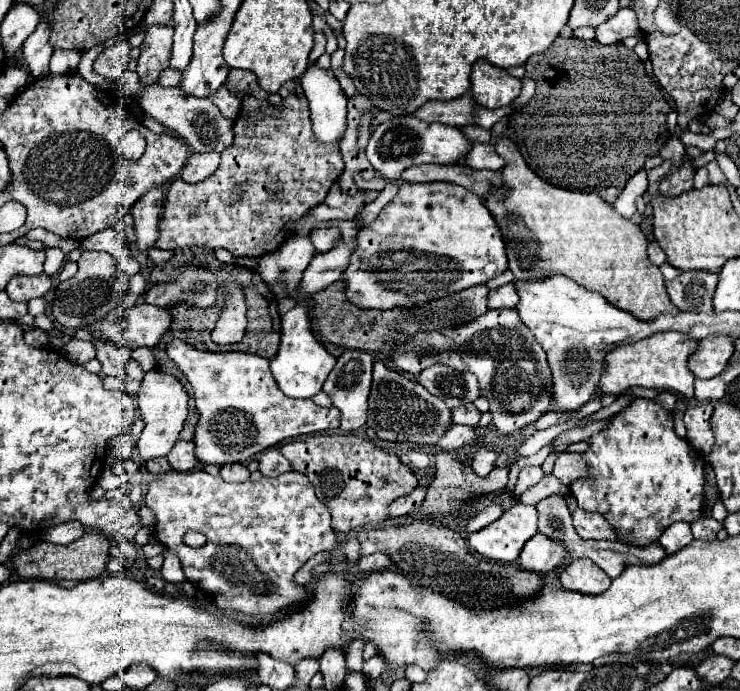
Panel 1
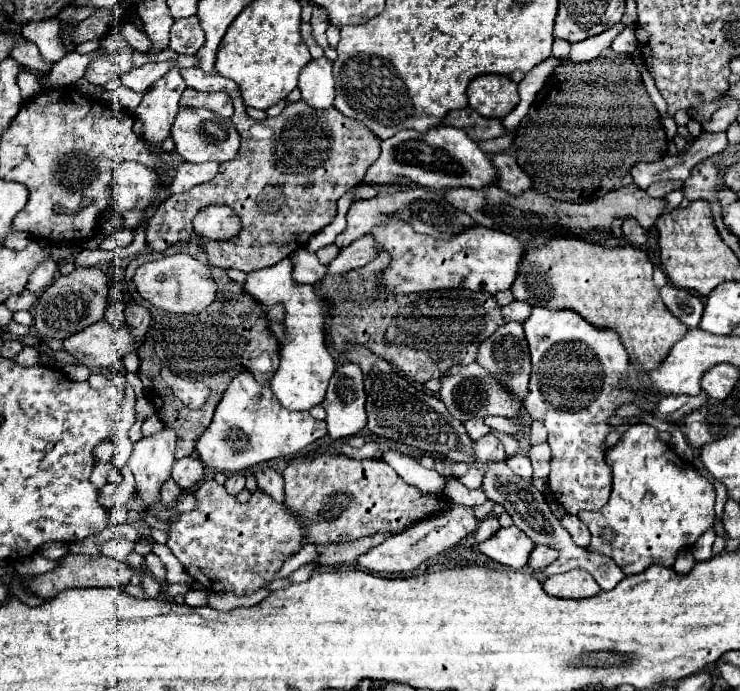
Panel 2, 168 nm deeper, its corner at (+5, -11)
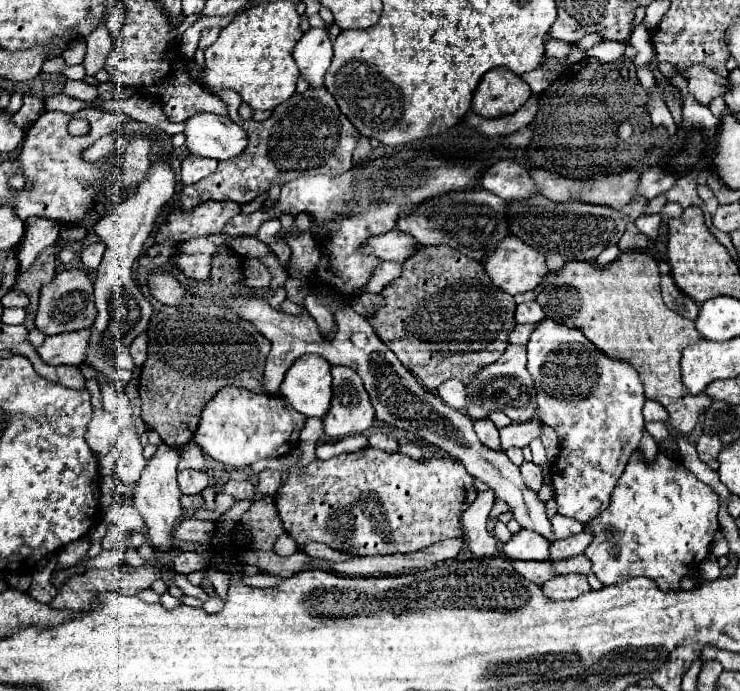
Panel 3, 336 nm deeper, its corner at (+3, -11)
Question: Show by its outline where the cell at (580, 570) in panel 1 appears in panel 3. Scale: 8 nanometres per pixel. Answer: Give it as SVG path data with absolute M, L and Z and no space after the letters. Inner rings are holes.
M558 575L542 585L542 591L550 599L576 599L582 593L592 591L586 575Z

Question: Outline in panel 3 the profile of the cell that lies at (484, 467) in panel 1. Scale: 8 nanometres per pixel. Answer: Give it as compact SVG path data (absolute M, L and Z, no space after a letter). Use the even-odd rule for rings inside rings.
M368 447L360 453L344 453L328 461L312 459L302 471L292 467L288 479L278 489L274 499L284 529L294 537L298 545L318 541L332 549L352 551L358 555L394 555L412 553L442 539L458 537L460 515L468 503L476 499L476 489L472 485L472 475L468 475L464 467L452 457L416 463L402 453L388 455Z

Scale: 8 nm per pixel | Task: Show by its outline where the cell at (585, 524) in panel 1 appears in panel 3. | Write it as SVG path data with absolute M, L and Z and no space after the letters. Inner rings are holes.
M554 515L552 517L552 527L554 527L556 539L568 539L572 535L578 535L578 531L584 529L582 523L578 523L576 519L564 517L564 515Z

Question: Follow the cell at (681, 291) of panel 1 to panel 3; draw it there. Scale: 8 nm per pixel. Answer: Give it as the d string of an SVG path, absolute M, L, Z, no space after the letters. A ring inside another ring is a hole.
M664 275L662 281L660 281L660 285L662 285L664 303L666 303L672 311L676 311L676 313L680 313L682 317L692 319L692 321L698 317L698 313L700 313L698 305L694 303L692 297L688 297L682 289L678 289L678 285L674 283L674 279L672 279L670 275Z

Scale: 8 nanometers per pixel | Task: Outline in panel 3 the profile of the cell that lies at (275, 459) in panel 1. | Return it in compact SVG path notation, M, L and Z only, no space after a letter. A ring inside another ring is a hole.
M262 471L258 475L258 485L256 487L258 487L258 491L262 495L270 495L272 497L280 489L282 481L284 481L284 475L280 471Z

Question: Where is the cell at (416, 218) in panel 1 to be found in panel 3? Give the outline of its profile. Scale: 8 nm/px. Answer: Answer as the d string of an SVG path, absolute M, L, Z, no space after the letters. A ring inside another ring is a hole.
M518 237L502 239L480 263L492 283L508 295L536 289L548 271L542 253Z

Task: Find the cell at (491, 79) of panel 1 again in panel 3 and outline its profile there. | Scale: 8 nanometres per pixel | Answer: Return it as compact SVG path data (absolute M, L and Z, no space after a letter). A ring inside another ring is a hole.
M492 69L478 83L472 99L472 111L486 119L504 117L518 111L532 91L516 73L508 69Z

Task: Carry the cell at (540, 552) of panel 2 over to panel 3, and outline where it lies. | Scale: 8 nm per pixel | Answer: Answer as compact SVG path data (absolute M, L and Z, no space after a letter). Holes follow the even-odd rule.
M582 531L578 535L574 535L572 539L552 541L550 543L550 561L562 561L562 559L570 559L570 557L584 553L590 539L592 539L592 535L588 531Z

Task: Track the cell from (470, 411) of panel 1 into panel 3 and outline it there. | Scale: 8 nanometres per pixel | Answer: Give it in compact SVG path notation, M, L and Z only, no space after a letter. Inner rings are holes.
M486 417L486 419L478 419L476 423L474 423L474 431L476 431L476 435L478 435L478 439L486 445L486 447L490 447L490 449L496 449L496 451L500 451L500 439L498 439L498 429L496 429L496 425Z

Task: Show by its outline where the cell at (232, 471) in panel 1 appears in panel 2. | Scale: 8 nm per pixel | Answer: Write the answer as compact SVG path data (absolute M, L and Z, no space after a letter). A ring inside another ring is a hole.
M232 475L232 477L228 477L228 481L226 481L226 491L230 493L230 495L238 495L242 489L244 489L244 475Z

